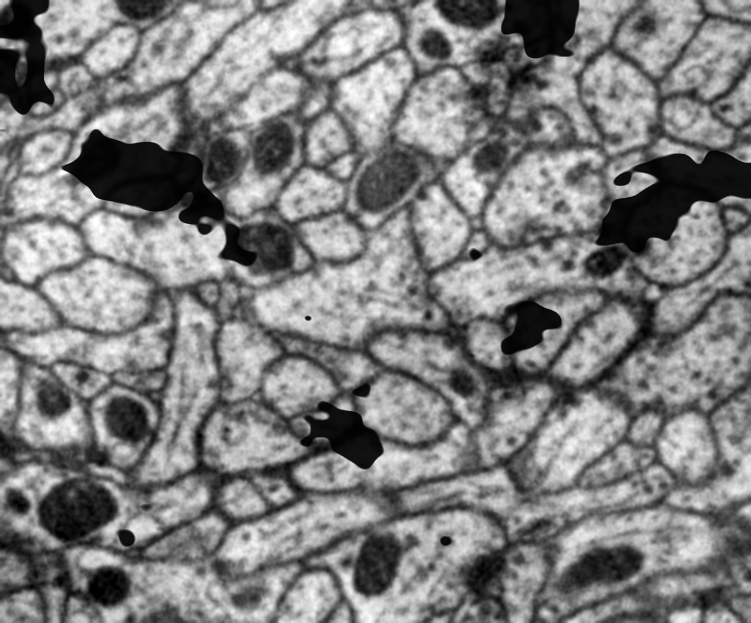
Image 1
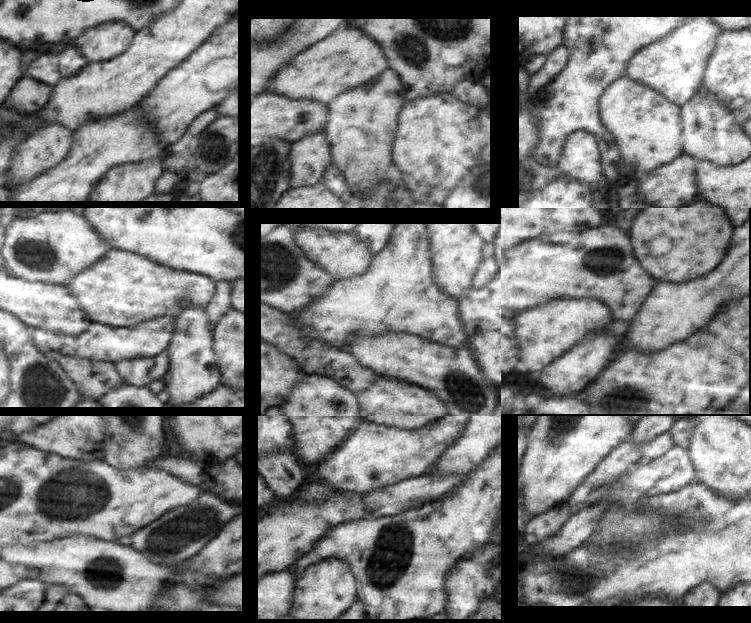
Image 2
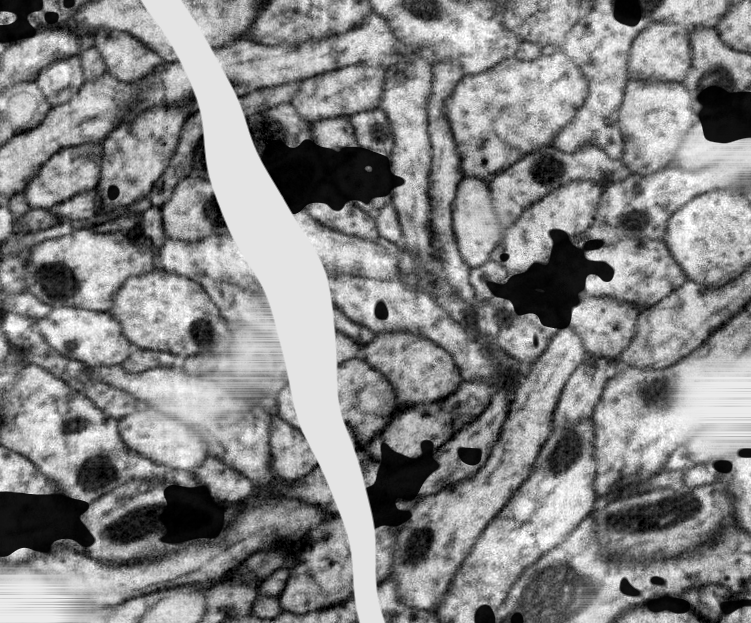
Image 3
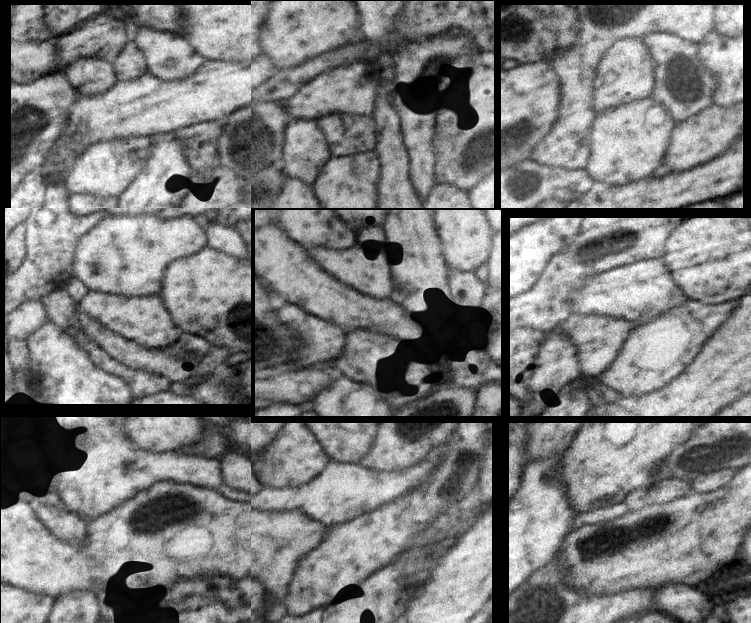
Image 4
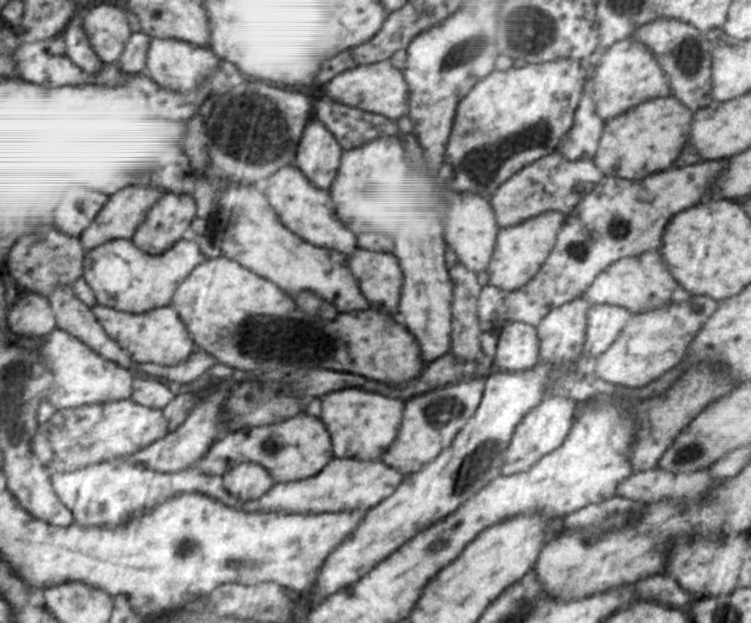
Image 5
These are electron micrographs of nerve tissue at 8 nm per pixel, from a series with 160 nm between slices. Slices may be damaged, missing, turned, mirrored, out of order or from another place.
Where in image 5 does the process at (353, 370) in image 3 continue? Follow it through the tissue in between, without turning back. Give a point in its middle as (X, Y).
(362, 425)

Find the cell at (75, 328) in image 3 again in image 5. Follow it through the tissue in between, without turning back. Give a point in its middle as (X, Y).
(159, 337)

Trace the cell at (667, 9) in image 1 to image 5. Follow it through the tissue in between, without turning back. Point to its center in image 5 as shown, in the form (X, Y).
(627, 75)

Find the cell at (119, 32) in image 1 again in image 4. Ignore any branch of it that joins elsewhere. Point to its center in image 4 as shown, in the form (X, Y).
(168, 57)

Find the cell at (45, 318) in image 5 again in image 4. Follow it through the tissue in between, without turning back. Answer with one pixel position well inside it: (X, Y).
(23, 323)

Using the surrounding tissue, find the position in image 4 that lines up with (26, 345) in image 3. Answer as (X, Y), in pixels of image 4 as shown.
(52, 326)

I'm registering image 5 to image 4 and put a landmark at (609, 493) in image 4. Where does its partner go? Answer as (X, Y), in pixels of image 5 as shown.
(602, 486)

